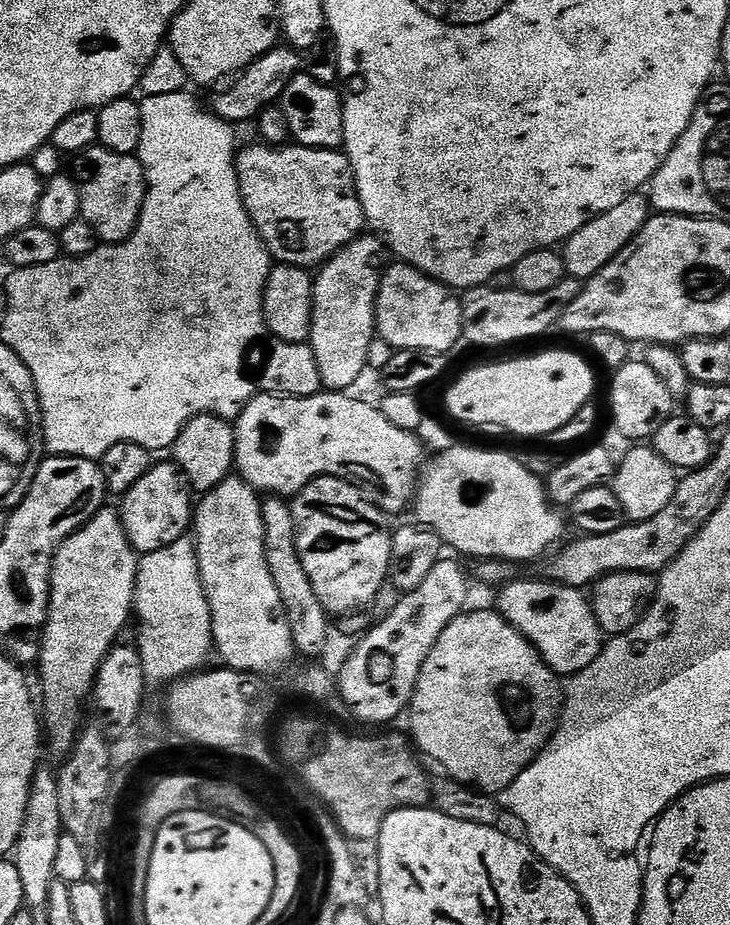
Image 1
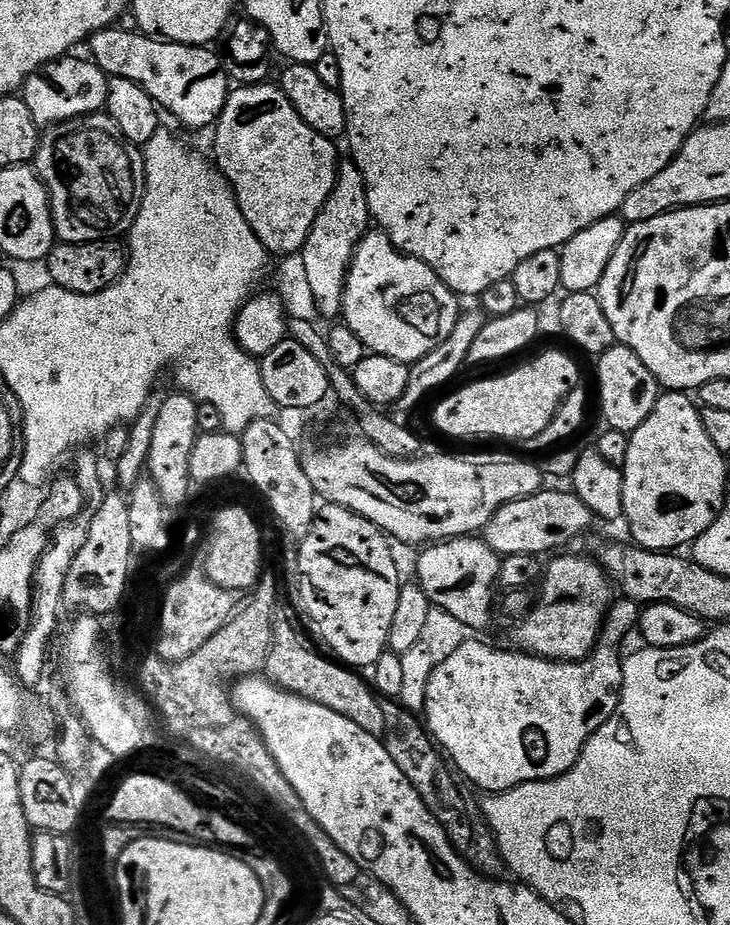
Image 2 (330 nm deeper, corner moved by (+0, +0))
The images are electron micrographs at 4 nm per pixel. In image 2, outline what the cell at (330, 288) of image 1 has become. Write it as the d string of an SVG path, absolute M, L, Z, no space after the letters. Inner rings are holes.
M341 159L336 170L334 190L330 190L302 249L307 281L310 282L314 292L317 310L321 317L341 315L348 268L352 264L356 248L370 231L371 220L372 211L368 208L368 191L362 178L362 170L358 170L355 160Z

